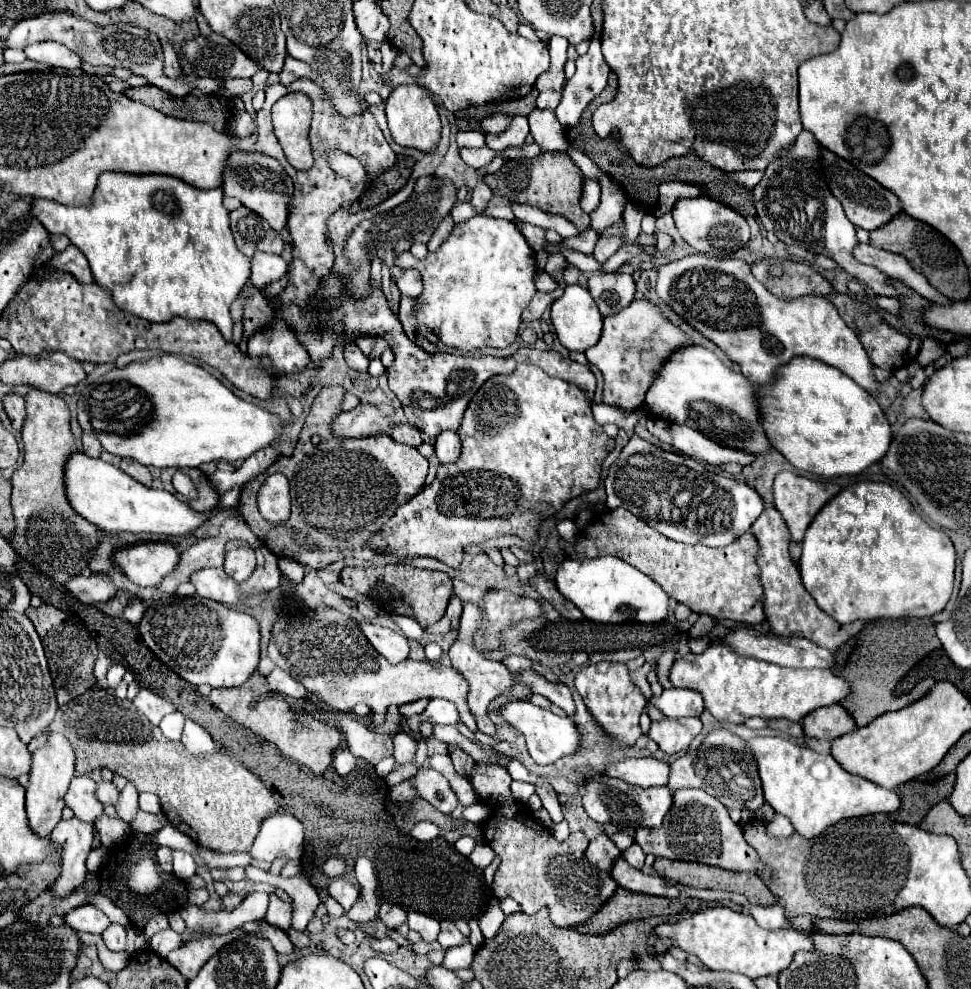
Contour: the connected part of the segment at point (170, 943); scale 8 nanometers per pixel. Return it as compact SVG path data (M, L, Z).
M171 927L165 929L165 931L161 931L161 933L155 933L151 937L151 949L157 955L161 955L161 957L167 957L167 953L173 951L173 949L177 949L181 943L183 943L181 935L177 935Z

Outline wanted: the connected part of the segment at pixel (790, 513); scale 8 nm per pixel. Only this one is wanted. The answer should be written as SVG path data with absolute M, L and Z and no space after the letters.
M781 471L775 477L775 507L783 515L791 539L801 543L805 529L819 513L819 509L839 493L841 487L835 489L835 483L813 481L791 471Z

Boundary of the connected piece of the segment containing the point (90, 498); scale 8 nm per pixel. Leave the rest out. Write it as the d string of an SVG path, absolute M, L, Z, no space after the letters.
M77 451L65 461L65 495L71 507L103 531L131 531L131 533L157 533L157 535L185 535L201 527L209 513L193 511L187 503L179 501L165 489L153 489L137 483L119 467L103 459L87 457Z

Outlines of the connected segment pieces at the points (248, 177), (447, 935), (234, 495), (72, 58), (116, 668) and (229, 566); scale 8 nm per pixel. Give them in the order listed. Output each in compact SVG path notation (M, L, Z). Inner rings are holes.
M233 151L227 157L227 165L223 169L223 191L227 197L237 197L243 203L243 207L267 219L277 233L285 227L289 215L289 201L293 193L293 181L277 159L251 151Z
M443 919L441 921L441 933L439 933L439 943L443 945L443 949L449 949L449 947L455 947L455 945L459 945L459 943L463 943L463 935L461 935L461 931L455 927L455 923L453 921L449 921L449 919Z
M233 487L233 489L225 491L225 493L221 495L221 501L219 501L217 509L229 509L229 507L237 507L237 503L239 503L239 491L241 491L241 487Z
M55 41L27 45L25 55L33 61L47 63L49 67L61 67L61 69L71 69L71 71L81 67L81 59L73 51L69 51L65 45L55 43Z
M111 663L111 665L109 665L109 671L107 671L109 689L115 689L115 685L123 679L123 673L125 673L125 667L123 667L123 665L119 665L119 663Z
M239 547L239 549L231 549L225 555L225 563L223 563L225 573L235 579L237 583L247 581L251 577L251 573L255 571L255 553L249 547Z

